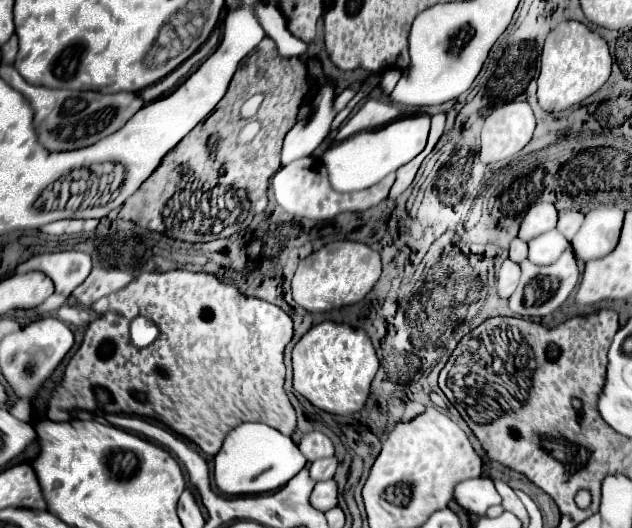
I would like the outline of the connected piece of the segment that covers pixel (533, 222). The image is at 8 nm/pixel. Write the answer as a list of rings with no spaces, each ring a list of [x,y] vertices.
[[[536,201],[526,213],[526,217],[520,225],[518,237],[522,237],[524,241],[530,241],[530,239],[554,229],[556,223],[558,223],[558,211],[556,211],[554,203]]]

